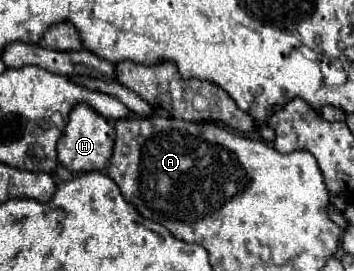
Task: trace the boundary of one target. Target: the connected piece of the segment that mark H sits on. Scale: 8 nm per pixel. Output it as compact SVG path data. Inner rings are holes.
M80 103L72 109L64 135L58 139L56 157L58 157L60 165L64 165L66 169L76 171L76 173L92 171L92 169L102 171L112 157L112 147L114 147L114 127L108 123L108 119L98 115L90 105Z

